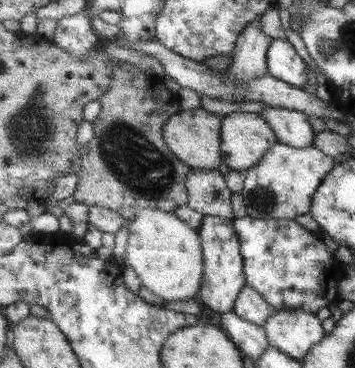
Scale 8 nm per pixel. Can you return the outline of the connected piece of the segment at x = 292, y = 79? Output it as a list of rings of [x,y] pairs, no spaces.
[[[274,39],[268,55],[269,74],[274,78],[300,89],[308,82],[304,58],[288,40]]]

